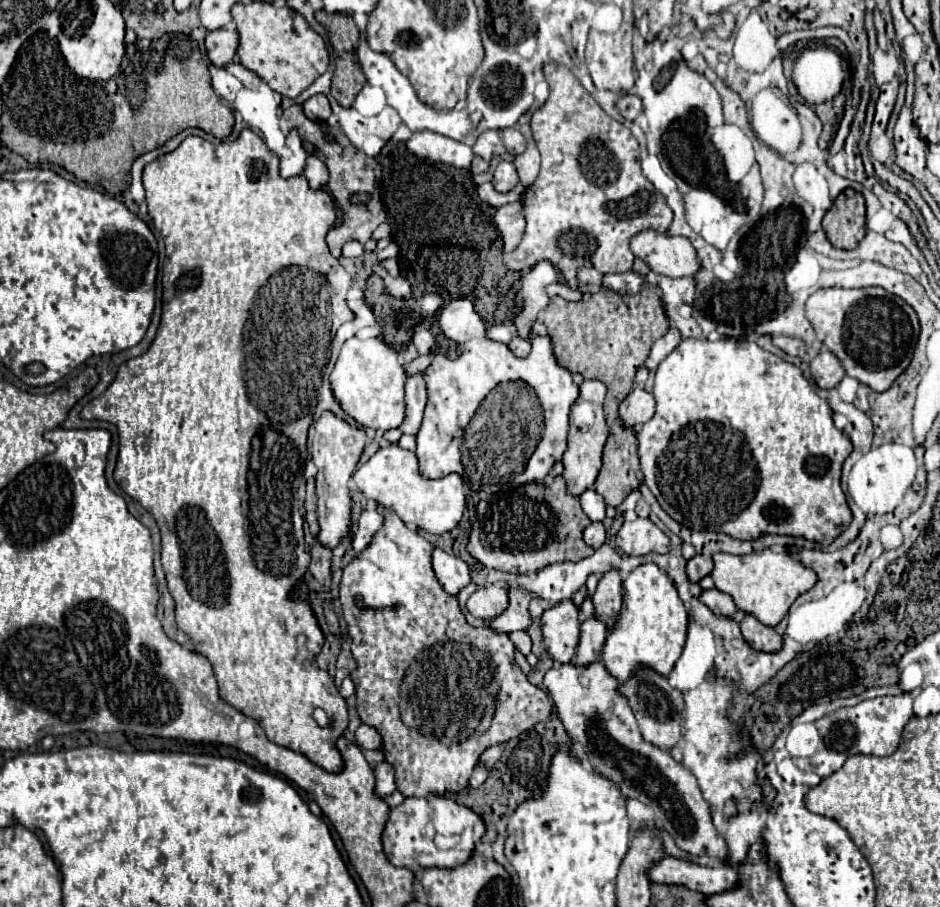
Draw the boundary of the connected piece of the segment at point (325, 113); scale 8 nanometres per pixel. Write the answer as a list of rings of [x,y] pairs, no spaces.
[[[313,95],[303,105],[303,111],[311,121],[327,121],[331,117],[331,105],[325,95]]]

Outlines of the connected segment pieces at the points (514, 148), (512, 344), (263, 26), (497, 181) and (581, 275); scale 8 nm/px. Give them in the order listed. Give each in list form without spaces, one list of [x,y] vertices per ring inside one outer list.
[[[507,127],[503,129],[503,143],[505,143],[505,149],[511,153],[511,155],[519,155],[525,151],[525,137],[515,129],[515,127]]]
[[[513,337],[513,339],[509,341],[509,349],[511,349],[513,355],[517,355],[517,357],[527,357],[529,351],[531,351],[531,343],[529,343],[529,339]]]
[[[265,1],[253,3],[235,3],[233,21],[239,33],[237,55],[241,65],[257,73],[273,91],[295,99],[305,91],[319,75],[327,71],[329,53],[321,35],[311,31],[303,15],[291,11],[289,7],[273,7]]]
[[[501,161],[495,169],[495,175],[493,175],[493,187],[499,191],[499,193],[507,193],[511,191],[515,185],[519,183],[519,177],[517,177],[517,169],[513,163],[509,161]]]
[[[581,267],[577,271],[577,281],[579,285],[593,285],[593,287],[599,287],[601,285],[601,273],[597,269],[589,269],[589,267]]]

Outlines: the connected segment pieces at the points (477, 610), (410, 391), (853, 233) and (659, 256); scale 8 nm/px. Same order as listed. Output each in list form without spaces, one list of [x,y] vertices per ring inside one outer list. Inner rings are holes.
[[[507,585],[477,587],[477,591],[467,601],[469,613],[479,619],[497,617],[507,609],[507,605],[509,605],[509,587]]]
[[[423,373],[411,375],[405,383],[405,419],[401,423],[401,433],[417,435],[421,427],[423,409],[427,403],[427,389],[423,383]]]
[[[845,189],[823,217],[823,231],[833,247],[855,249],[865,235],[865,199],[855,189]]]
[[[645,229],[631,239],[631,251],[645,261],[653,273],[667,277],[691,277],[699,271],[695,249],[683,237]]]

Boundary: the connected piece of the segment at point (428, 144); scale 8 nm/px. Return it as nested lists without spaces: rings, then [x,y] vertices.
[[[421,131],[415,133],[413,139],[407,141],[407,149],[411,153],[415,153],[417,157],[429,159],[429,161],[439,161],[445,165],[453,165],[459,169],[469,169],[471,159],[473,159],[473,151],[471,147],[447,139],[443,135],[431,133],[431,131]]]

